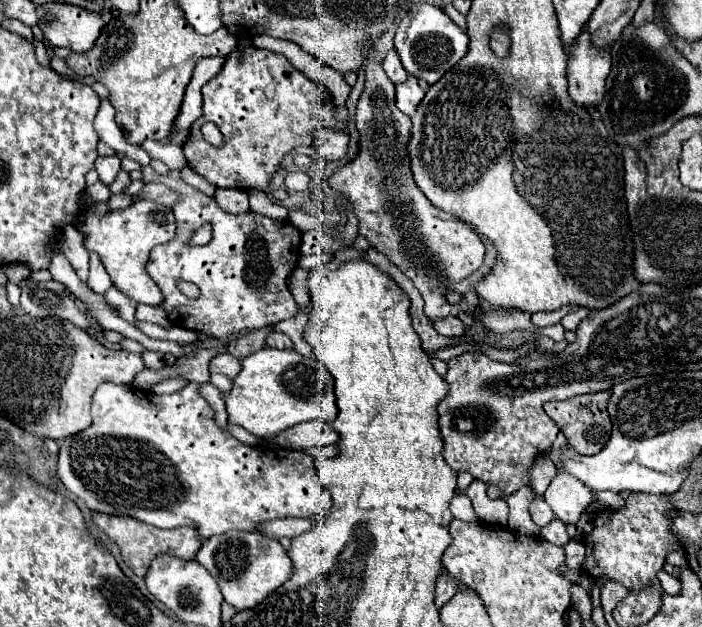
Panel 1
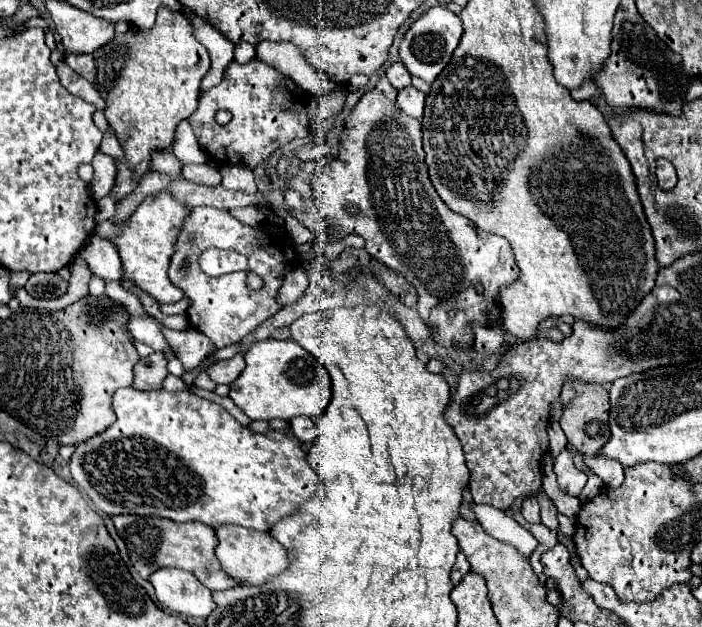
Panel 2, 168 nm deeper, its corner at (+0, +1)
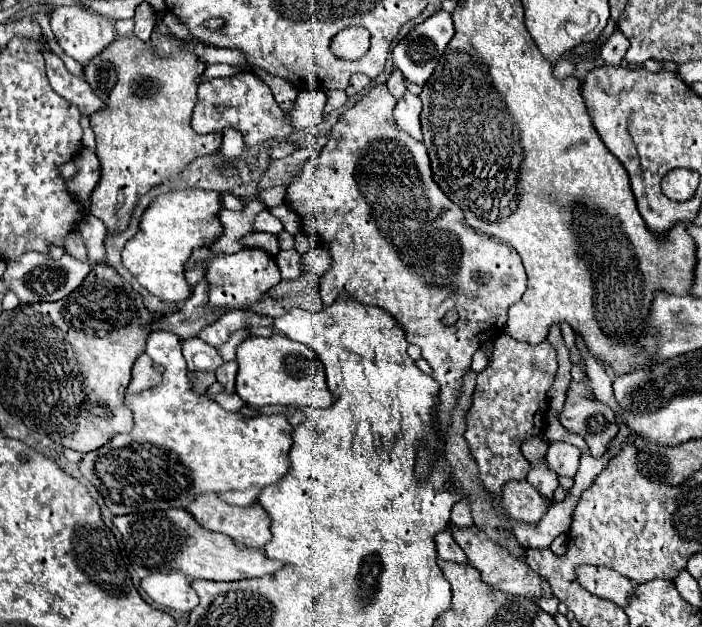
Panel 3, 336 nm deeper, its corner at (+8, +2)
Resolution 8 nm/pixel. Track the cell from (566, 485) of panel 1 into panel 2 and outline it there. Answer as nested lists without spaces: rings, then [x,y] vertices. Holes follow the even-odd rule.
[[[564,449],[556,459],[554,459],[554,473],[558,477],[558,485],[568,493],[578,497],[580,491],[586,485],[586,475],[582,471],[578,471],[572,463],[572,453],[568,449]]]

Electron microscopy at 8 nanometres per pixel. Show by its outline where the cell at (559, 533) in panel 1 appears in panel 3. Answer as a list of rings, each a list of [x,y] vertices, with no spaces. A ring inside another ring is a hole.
[[[546,464],[536,466],[536,468],[530,468],[526,480],[532,484],[532,488],[538,490],[538,494],[546,502],[552,502],[552,494],[558,488],[558,478],[554,478],[554,472],[550,472]]]

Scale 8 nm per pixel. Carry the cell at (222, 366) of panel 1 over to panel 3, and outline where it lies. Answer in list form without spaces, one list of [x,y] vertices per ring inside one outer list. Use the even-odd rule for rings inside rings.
[[[224,362],[218,370],[216,370],[216,380],[224,386],[226,392],[234,392],[234,378],[236,378],[236,362]]]

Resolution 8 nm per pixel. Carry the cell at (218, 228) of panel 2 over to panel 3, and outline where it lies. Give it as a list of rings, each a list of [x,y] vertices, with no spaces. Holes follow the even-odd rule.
[[[210,246],[196,248],[186,262],[186,270],[204,262],[206,282],[208,282],[208,306],[214,314],[226,314],[240,308],[250,308],[250,304],[262,300],[262,296],[274,288],[282,278],[276,266],[276,258],[260,248],[242,248],[238,254],[214,254]]]

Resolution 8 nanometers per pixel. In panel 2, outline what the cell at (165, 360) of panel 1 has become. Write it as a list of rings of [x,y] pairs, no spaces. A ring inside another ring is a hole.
[[[152,353],[148,357],[142,357],[134,367],[134,389],[162,389],[162,381],[168,375],[168,359],[164,353]]]

